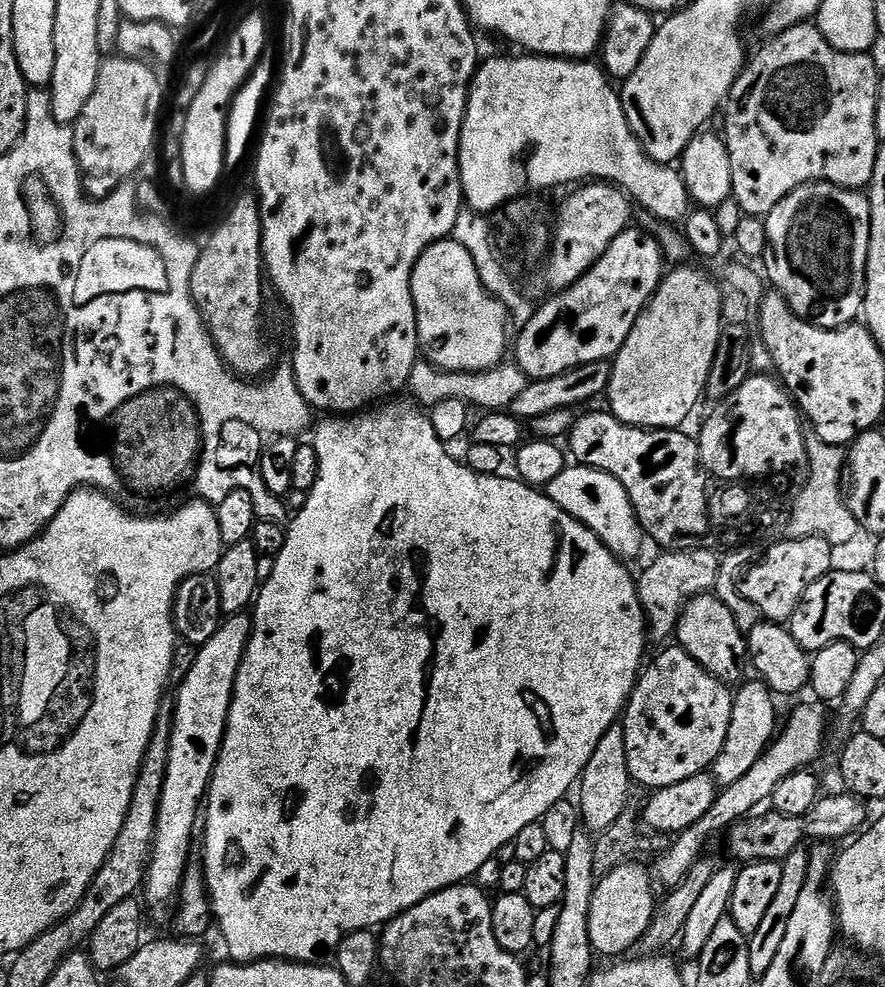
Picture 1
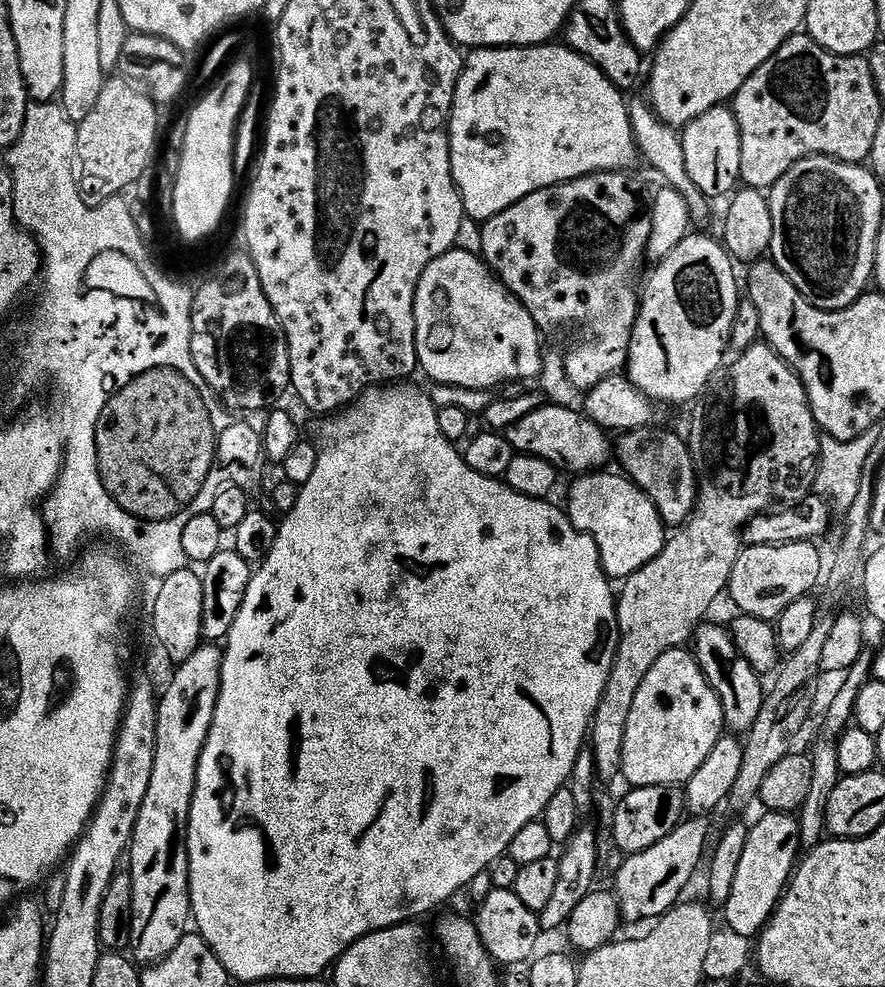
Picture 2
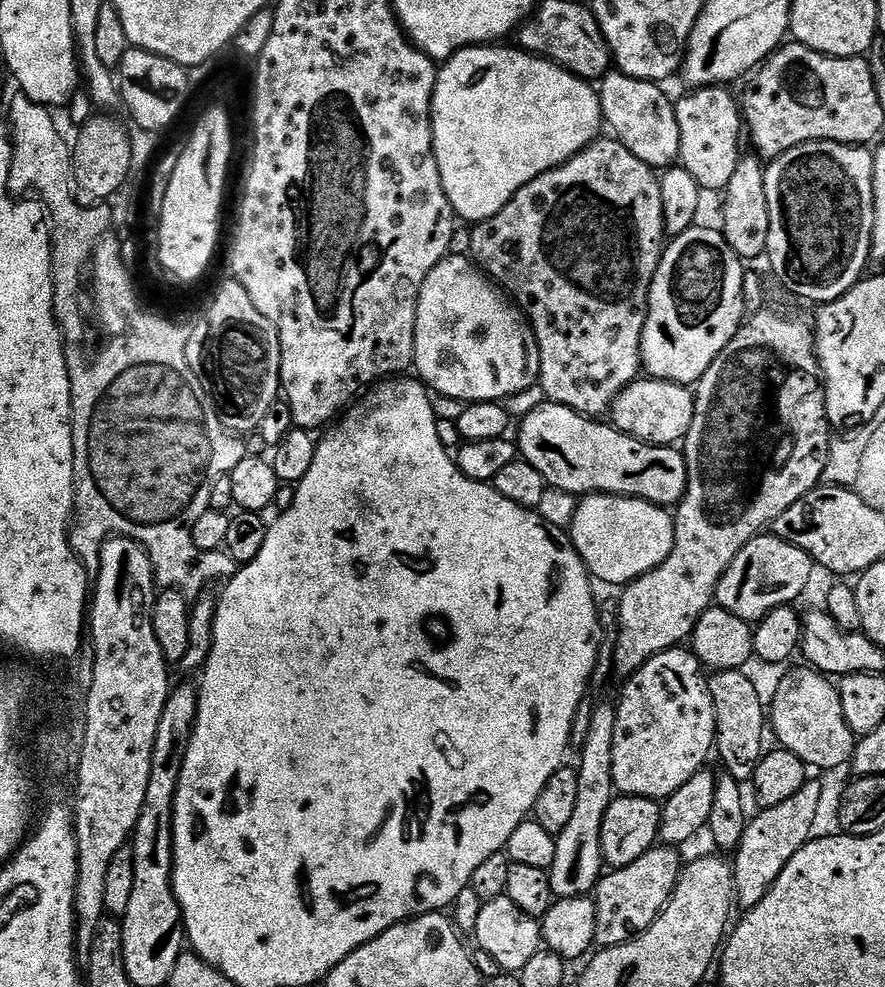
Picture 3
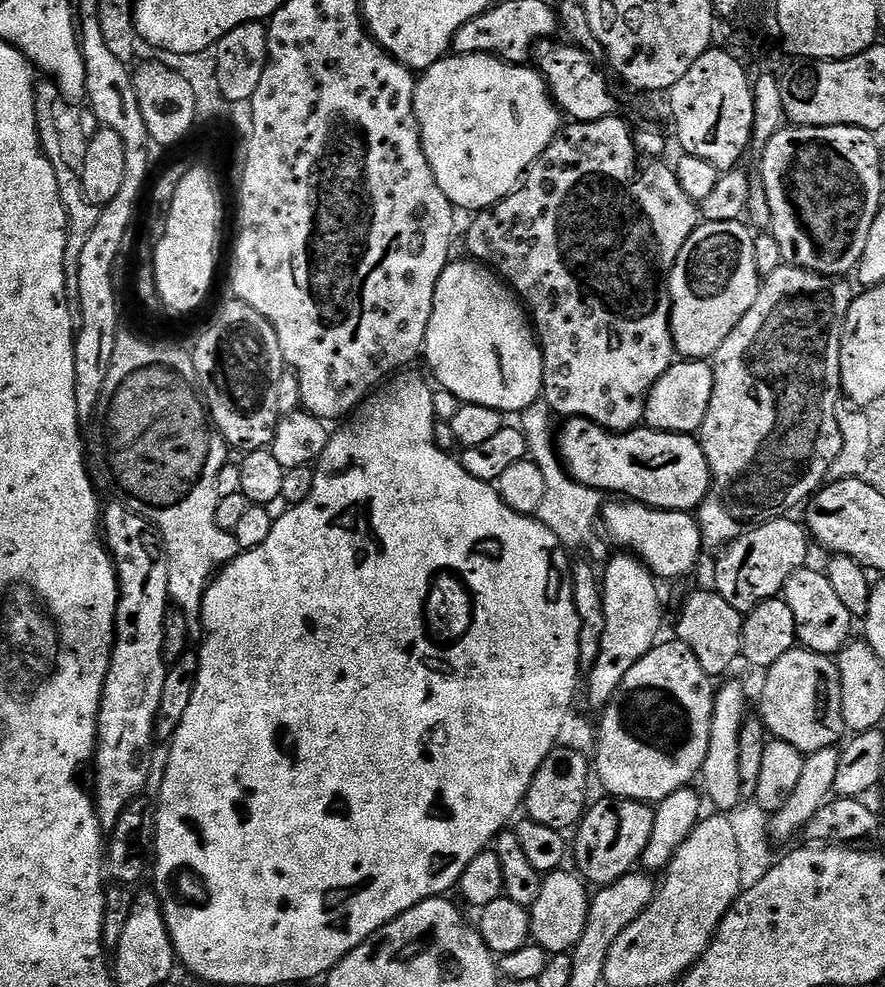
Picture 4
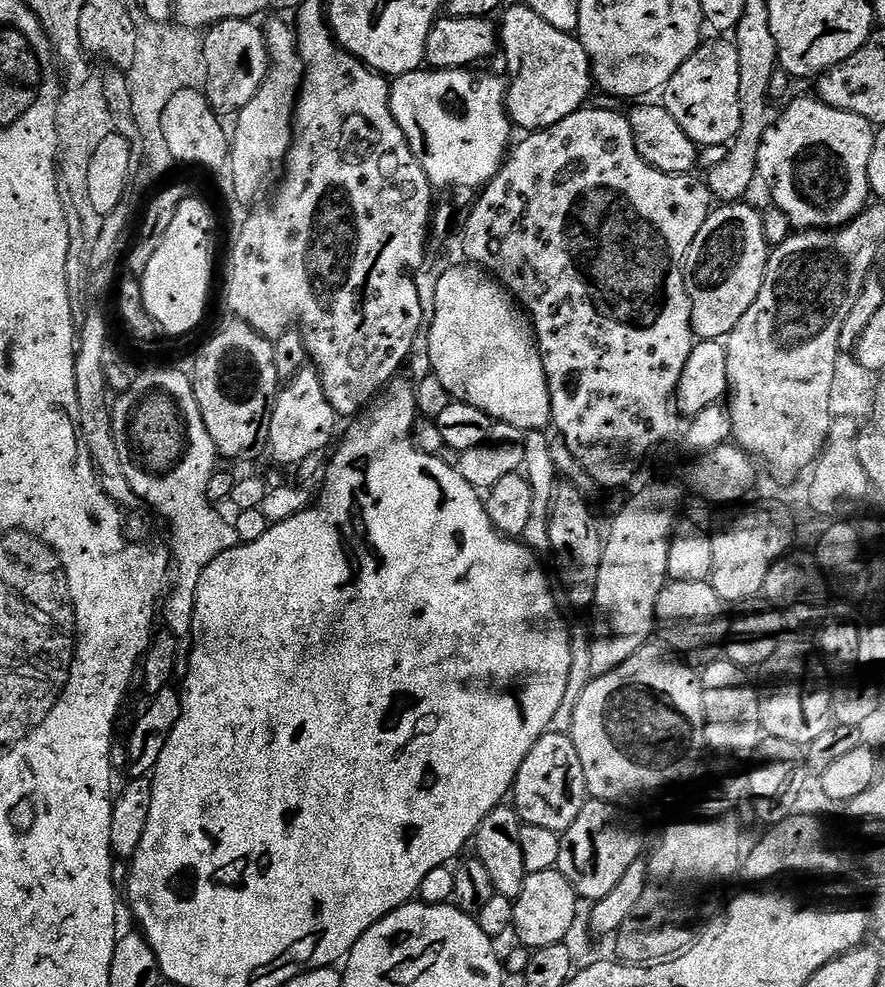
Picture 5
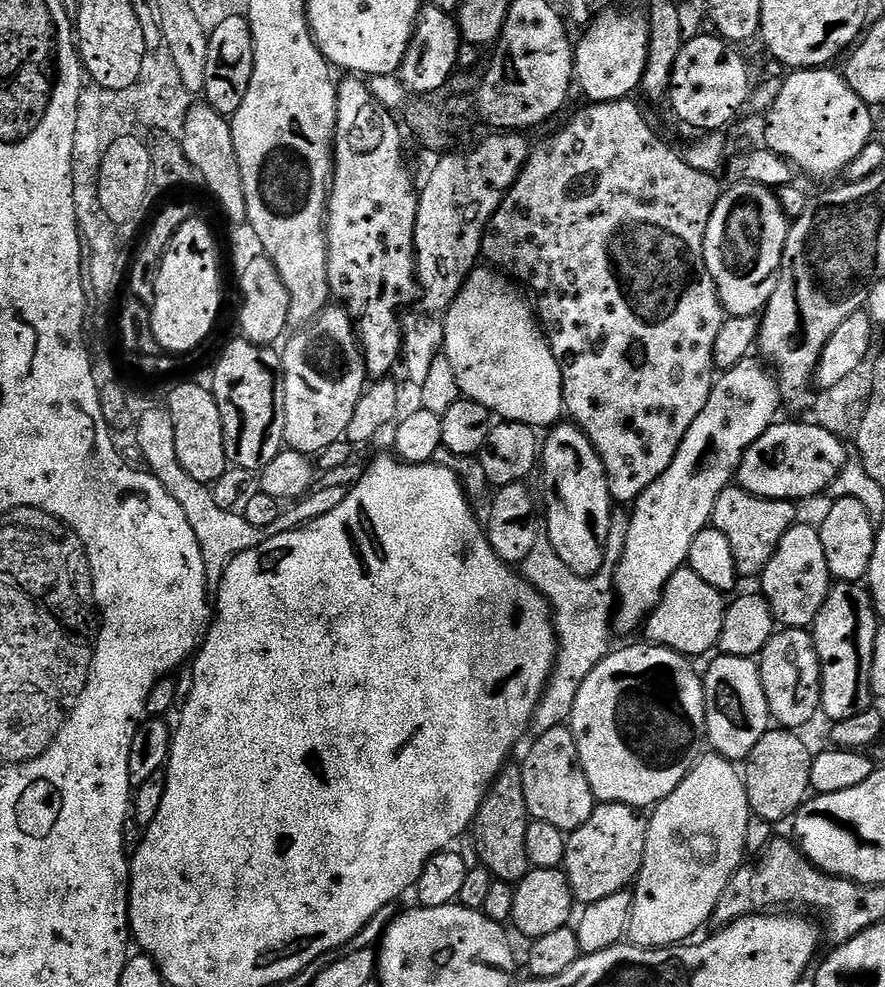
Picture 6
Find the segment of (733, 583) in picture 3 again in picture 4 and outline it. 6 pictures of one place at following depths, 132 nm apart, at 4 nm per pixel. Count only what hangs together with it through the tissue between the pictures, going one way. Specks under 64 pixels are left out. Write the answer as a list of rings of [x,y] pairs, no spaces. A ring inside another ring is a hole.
[[[773,518],[749,527],[719,553],[715,591],[741,614],[751,612],[762,602],[777,599],[784,591],[784,583],[804,567],[810,536],[803,523],[795,524],[788,519],[792,518]]]

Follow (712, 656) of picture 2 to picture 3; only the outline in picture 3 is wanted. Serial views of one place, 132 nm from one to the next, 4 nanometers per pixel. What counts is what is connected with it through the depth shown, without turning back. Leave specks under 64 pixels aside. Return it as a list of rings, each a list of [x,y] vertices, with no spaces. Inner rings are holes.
[[[713,671],[709,679],[710,692],[716,703],[716,743],[715,751],[720,752],[720,760],[725,764],[727,775],[741,782],[751,781],[756,774],[756,765],[766,751],[766,700],[760,697],[756,684],[747,676],[747,671]]]

